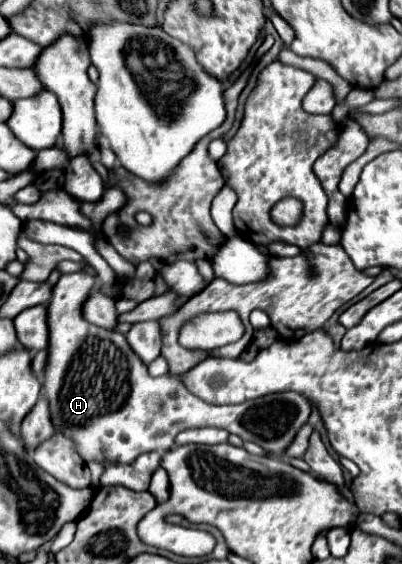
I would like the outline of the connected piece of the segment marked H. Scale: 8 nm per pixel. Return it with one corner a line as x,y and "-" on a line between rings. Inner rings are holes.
63,274
53,286
47,306
49,348
43,370
43,396
49,402
55,432
69,438
83,462
131,464
145,452
167,452
175,436
187,428
215,426
255,442
271,454
283,454
297,430
307,422
311,404
297,392
281,392
235,406
215,406
185,390
177,376
153,378
133,354
123,334
113,334
81,318
81,304
95,288
89,274
-
109,370
117,376
117,392
109,402

